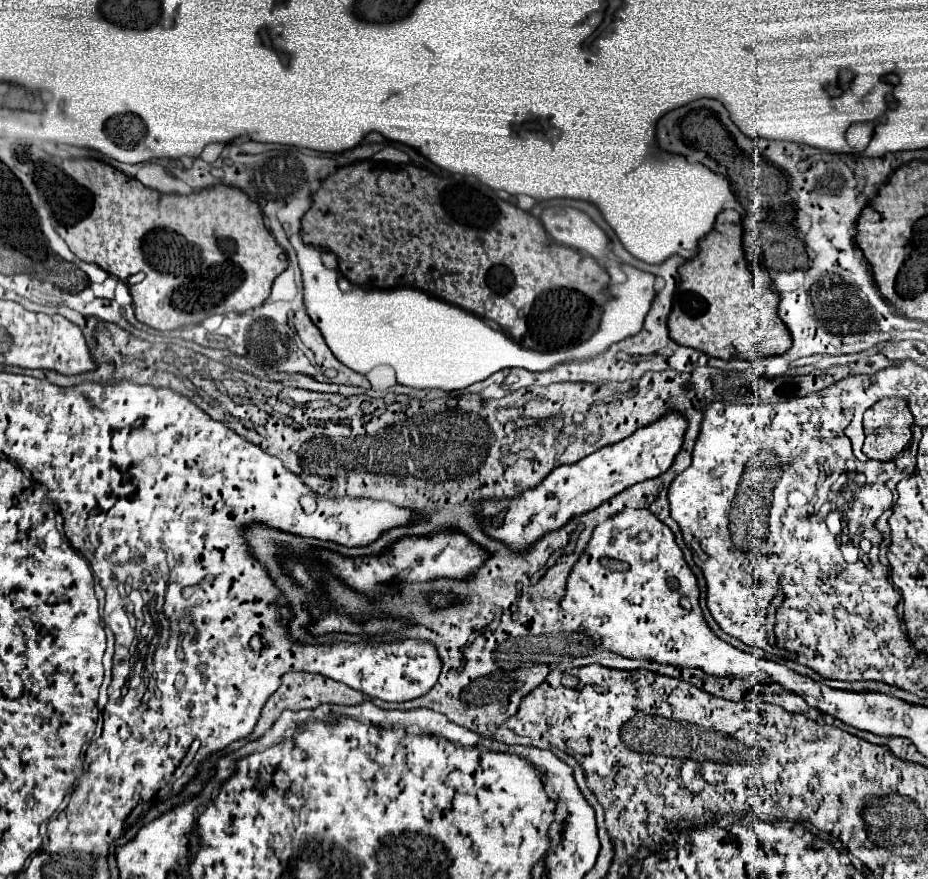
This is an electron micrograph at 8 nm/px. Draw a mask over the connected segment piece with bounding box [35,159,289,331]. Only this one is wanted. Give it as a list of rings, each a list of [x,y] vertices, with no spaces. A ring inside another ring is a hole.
[[[67,159],[67,165],[67,173],[55,163],[39,161],[35,165],[35,183],[53,209],[57,233],[81,261],[95,263],[121,281],[143,271],[145,279],[131,287],[135,317],[157,331],[201,323],[217,313],[255,309],[269,297],[277,275],[289,267],[289,261],[281,259],[281,245],[265,227],[259,205],[237,187],[219,183],[191,195],[167,195],[145,187],[135,177],[129,177],[97,159]]]

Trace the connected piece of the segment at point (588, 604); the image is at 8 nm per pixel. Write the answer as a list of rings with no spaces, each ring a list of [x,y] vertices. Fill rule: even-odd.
[[[623,509],[595,527],[591,541],[587,543],[585,551],[581,553],[579,561],[573,565],[567,577],[565,595],[559,601],[559,605],[571,615],[579,617],[583,621],[581,625],[587,631],[587,635],[599,641],[601,647],[611,653],[633,657],[633,659],[651,659],[657,663],[671,663],[671,665],[681,665],[681,667],[701,667],[705,673],[717,675],[717,677],[737,675],[735,647],[721,641],[705,623],[701,607],[699,607],[697,577],[685,563],[683,551],[677,547],[671,529],[663,521],[659,521],[649,509]],[[639,531],[649,531],[651,537],[647,543],[637,543]],[[601,557],[625,561],[629,563],[629,569],[609,571],[601,565],[599,561]],[[667,577],[675,577],[679,581],[679,587],[669,589]]]

